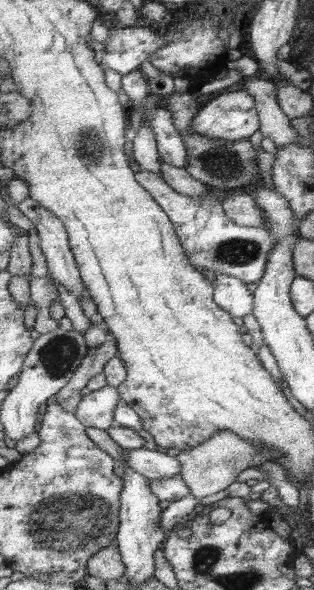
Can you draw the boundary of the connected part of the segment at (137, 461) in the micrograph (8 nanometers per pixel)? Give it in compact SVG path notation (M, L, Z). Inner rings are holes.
M151 446L129 450L129 466L149 479L169 479L183 472L177 457L159 453Z

